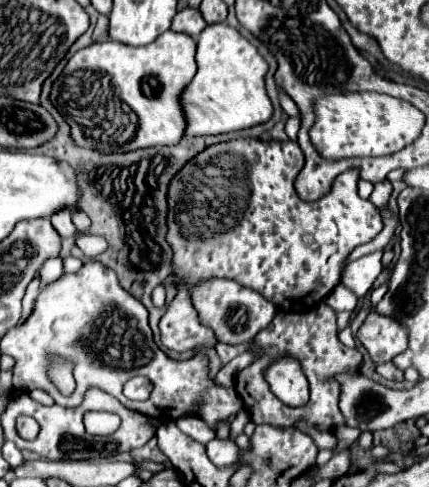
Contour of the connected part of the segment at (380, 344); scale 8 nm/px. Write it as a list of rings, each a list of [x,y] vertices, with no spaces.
[[[371,311],[357,331],[357,339],[367,349],[375,365],[391,361],[395,355],[407,349],[407,333],[403,325],[397,325],[391,317],[381,317]]]

